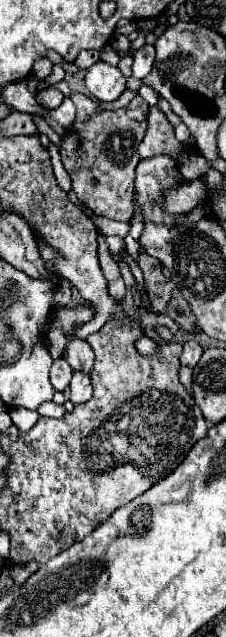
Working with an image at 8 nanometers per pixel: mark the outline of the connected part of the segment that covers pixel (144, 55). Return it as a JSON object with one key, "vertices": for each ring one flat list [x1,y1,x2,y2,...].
{"vertices":[[145,44,133,55,132,75,138,79,149,74,155,62,155,47,152,44]]}

